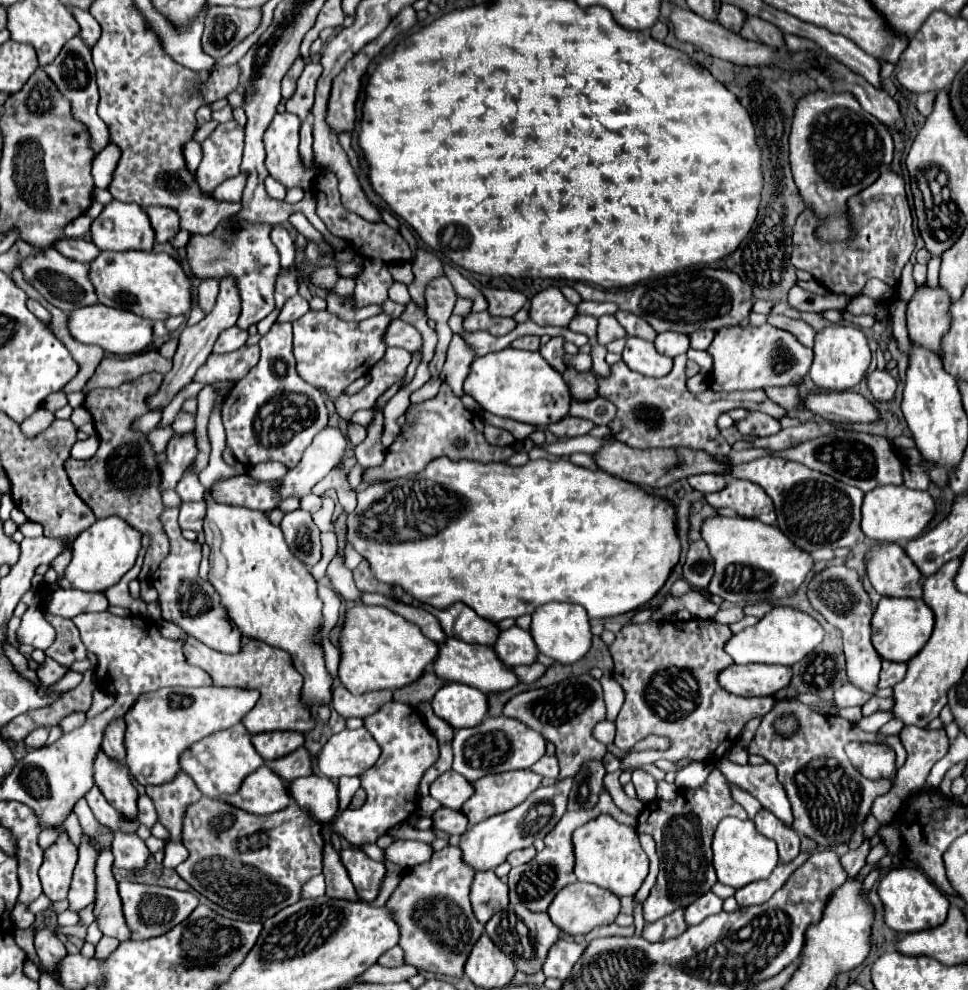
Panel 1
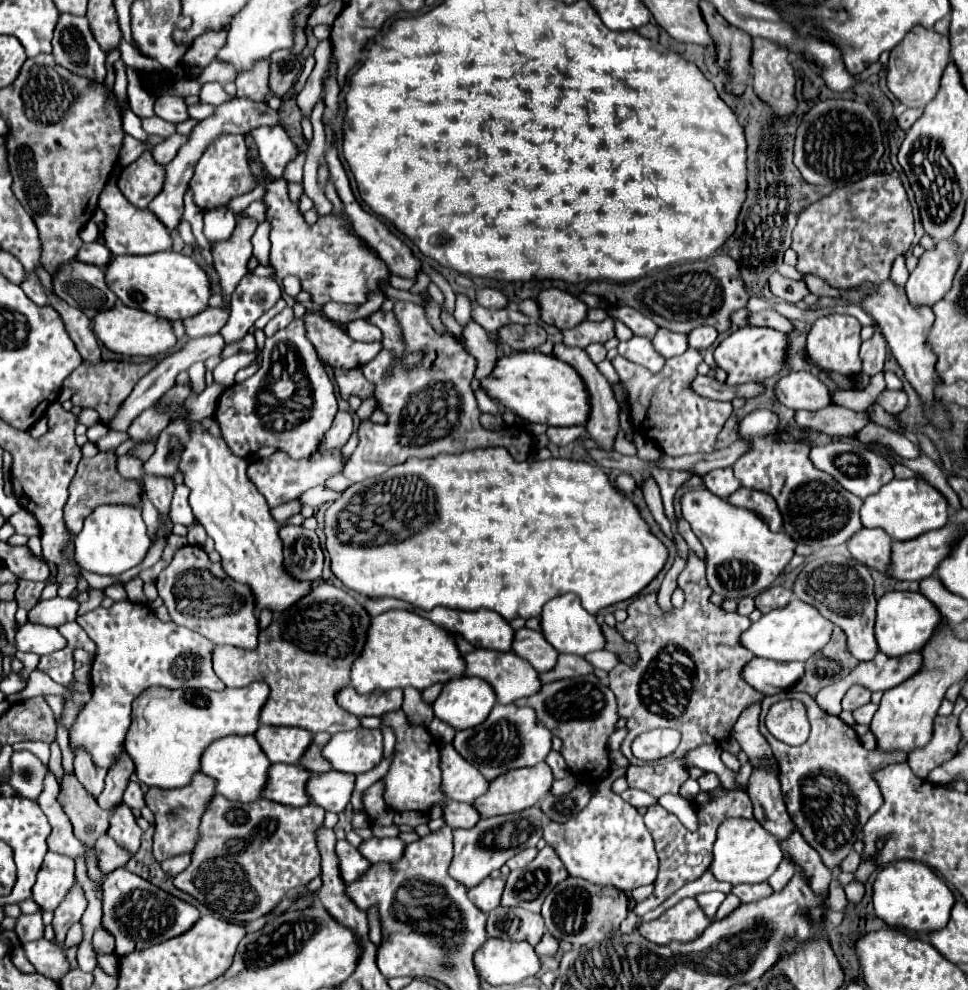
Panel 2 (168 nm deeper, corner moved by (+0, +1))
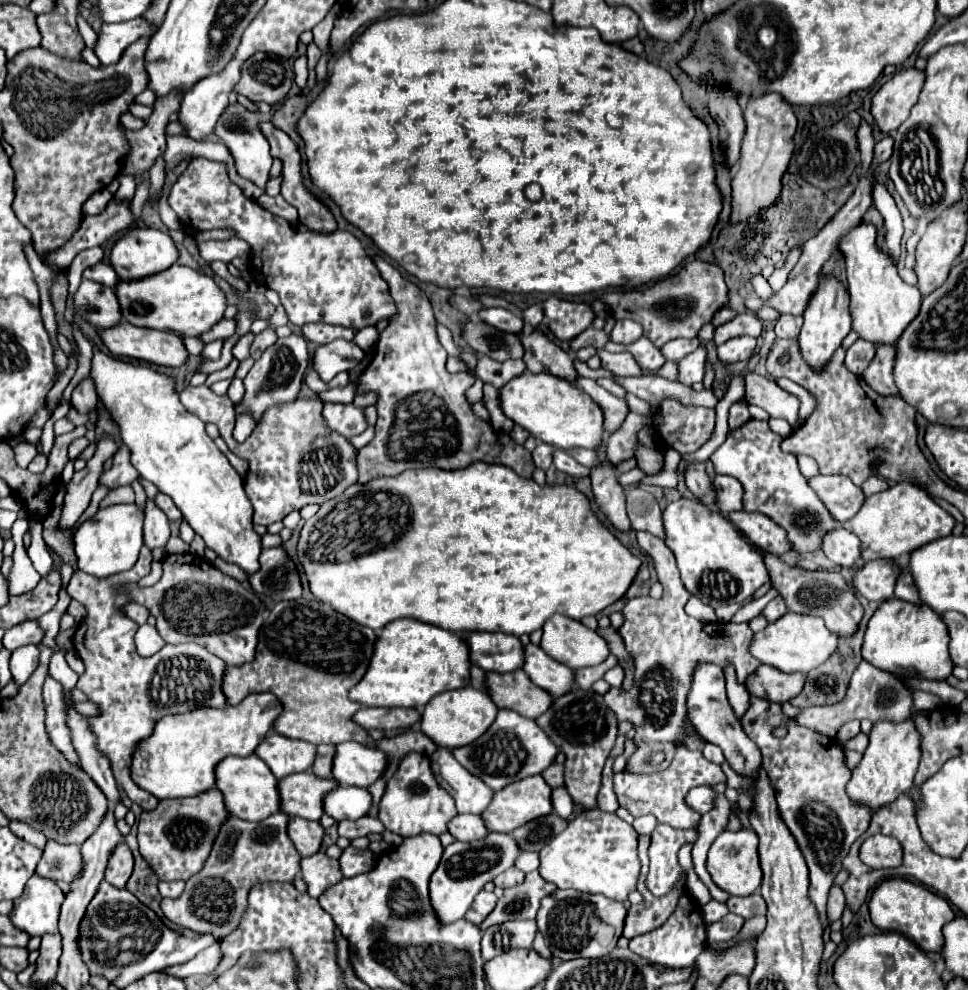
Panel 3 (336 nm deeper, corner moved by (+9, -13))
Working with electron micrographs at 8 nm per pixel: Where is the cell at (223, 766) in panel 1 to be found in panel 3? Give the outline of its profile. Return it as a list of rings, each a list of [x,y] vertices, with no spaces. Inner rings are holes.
[[[228,756],[216,768],[216,788],[224,796],[224,806],[230,816],[238,816],[248,822],[264,820],[266,816],[280,810],[280,796],[278,796],[278,780],[270,772],[270,768],[256,756],[246,757]]]

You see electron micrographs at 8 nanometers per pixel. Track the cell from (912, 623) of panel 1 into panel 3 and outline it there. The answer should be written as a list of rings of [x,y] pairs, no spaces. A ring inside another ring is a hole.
[[[890,598],[878,606],[868,622],[862,658],[876,668],[900,676],[926,676],[928,680],[946,680],[952,674],[952,660],[948,654],[948,630],[934,610],[906,604],[904,600]]]

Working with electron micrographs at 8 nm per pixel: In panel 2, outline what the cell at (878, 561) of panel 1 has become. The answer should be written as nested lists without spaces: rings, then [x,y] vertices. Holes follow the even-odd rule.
[[[871,528],[871,530],[859,530],[859,534],[853,534],[847,540],[847,548],[851,552],[851,556],[869,566],[875,568],[879,572],[885,572],[891,560],[891,538],[879,530],[879,528]]]

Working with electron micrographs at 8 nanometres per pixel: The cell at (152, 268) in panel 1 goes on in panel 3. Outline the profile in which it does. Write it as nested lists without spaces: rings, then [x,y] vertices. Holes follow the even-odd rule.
[[[172,264],[170,268],[144,276],[140,280],[120,280],[114,288],[120,302],[120,314],[134,326],[174,332],[176,336],[200,336],[208,332],[226,310],[226,298],[216,282],[188,266]]]

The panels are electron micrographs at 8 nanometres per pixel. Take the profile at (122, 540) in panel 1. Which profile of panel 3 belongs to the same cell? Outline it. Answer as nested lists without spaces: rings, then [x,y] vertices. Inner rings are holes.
[[[114,504],[108,508],[100,508],[92,518],[84,520],[74,534],[78,570],[96,578],[108,578],[118,572],[130,570],[138,560],[138,552],[144,542],[142,520],[144,514],[138,512],[136,504]]]

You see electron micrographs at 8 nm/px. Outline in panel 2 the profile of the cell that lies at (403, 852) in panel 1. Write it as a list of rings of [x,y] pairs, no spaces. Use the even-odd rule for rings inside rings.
[[[369,838],[363,840],[359,852],[371,864],[375,862],[397,862],[405,850],[405,842],[401,838]]]

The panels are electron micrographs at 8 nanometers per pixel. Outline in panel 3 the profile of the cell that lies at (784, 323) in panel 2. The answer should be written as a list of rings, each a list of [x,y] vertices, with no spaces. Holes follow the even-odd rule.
[[[742,312],[734,320],[730,320],[730,322],[716,328],[714,342],[724,344],[724,342],[728,342],[732,338],[738,338],[738,336],[758,338],[760,334],[762,334],[762,322],[758,320],[758,316],[754,316],[752,312]]]

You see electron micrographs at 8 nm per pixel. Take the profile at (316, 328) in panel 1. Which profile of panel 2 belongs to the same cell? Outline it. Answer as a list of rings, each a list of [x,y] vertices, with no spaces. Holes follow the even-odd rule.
[[[305,314],[303,320],[319,358],[333,368],[359,368],[383,350],[381,342],[363,344],[351,340],[345,330],[321,314]]]

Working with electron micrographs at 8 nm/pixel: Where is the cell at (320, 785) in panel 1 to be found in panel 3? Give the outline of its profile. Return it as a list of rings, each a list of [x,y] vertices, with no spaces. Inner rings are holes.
[[[336,786],[332,792],[328,792],[322,800],[322,808],[328,816],[332,816],[336,822],[340,820],[358,820],[366,816],[368,808],[372,804],[372,796],[364,788],[346,788]]]

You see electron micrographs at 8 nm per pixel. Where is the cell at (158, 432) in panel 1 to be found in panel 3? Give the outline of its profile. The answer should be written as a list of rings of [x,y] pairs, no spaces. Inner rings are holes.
[[[120,486],[120,488],[114,488],[108,492],[108,496],[100,502],[100,508],[104,506],[112,506],[112,504],[118,504],[118,502],[134,502],[134,492],[130,486]]]

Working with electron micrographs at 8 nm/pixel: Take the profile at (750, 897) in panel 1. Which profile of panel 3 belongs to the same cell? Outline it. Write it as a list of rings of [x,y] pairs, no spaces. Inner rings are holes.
[[[750,894],[750,896],[730,896],[728,898],[728,908],[730,912],[742,916],[742,918],[752,918],[756,914],[766,914],[766,902],[762,900],[760,894]]]

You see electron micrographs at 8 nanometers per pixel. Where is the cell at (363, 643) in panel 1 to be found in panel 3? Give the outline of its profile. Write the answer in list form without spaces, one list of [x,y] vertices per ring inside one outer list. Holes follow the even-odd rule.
[[[400,618],[382,628],[364,678],[350,688],[350,700],[360,702],[362,706],[400,706],[420,710],[432,696],[462,688],[468,682],[468,646],[460,634],[452,634],[412,618]]]

